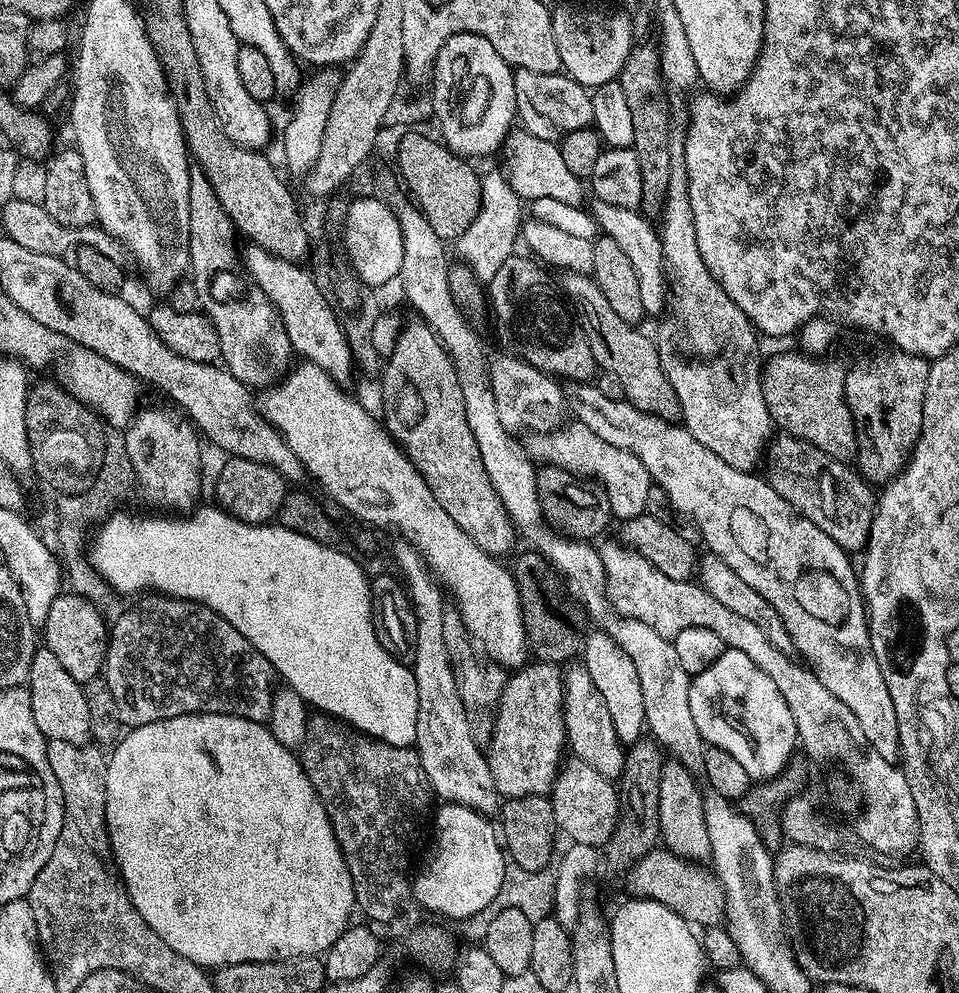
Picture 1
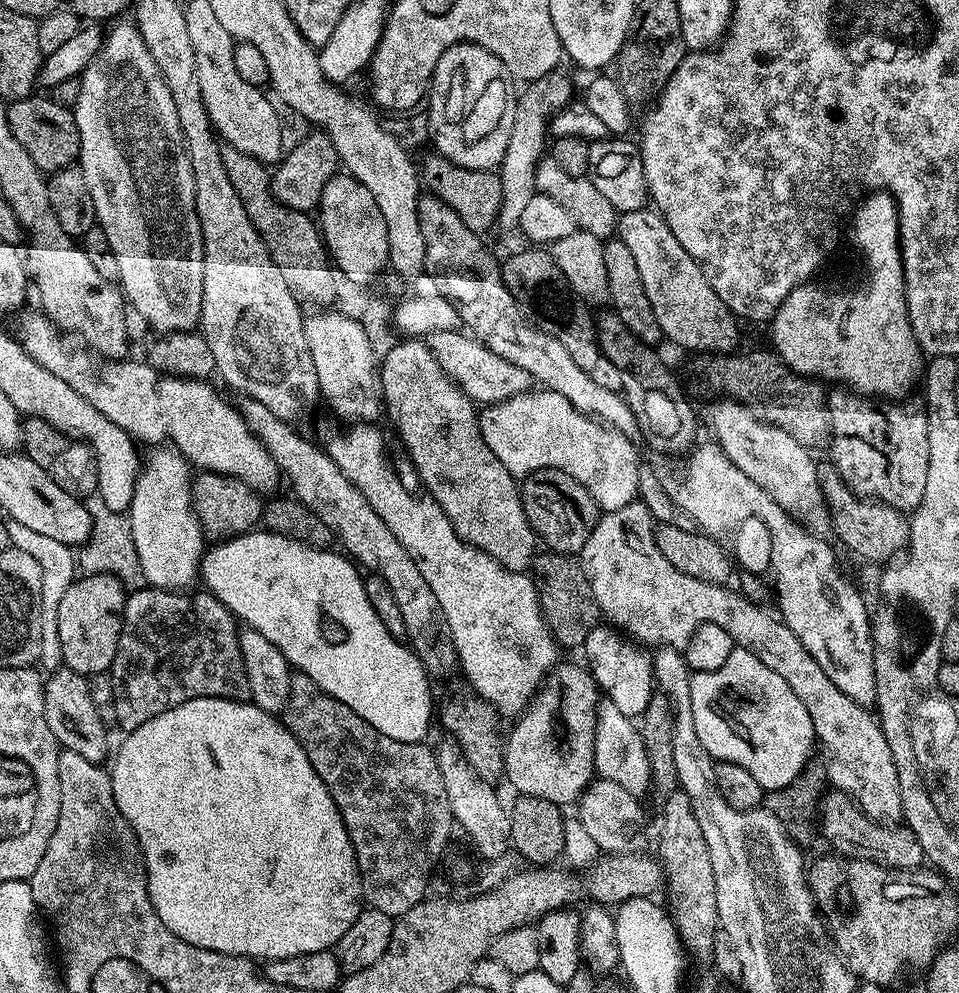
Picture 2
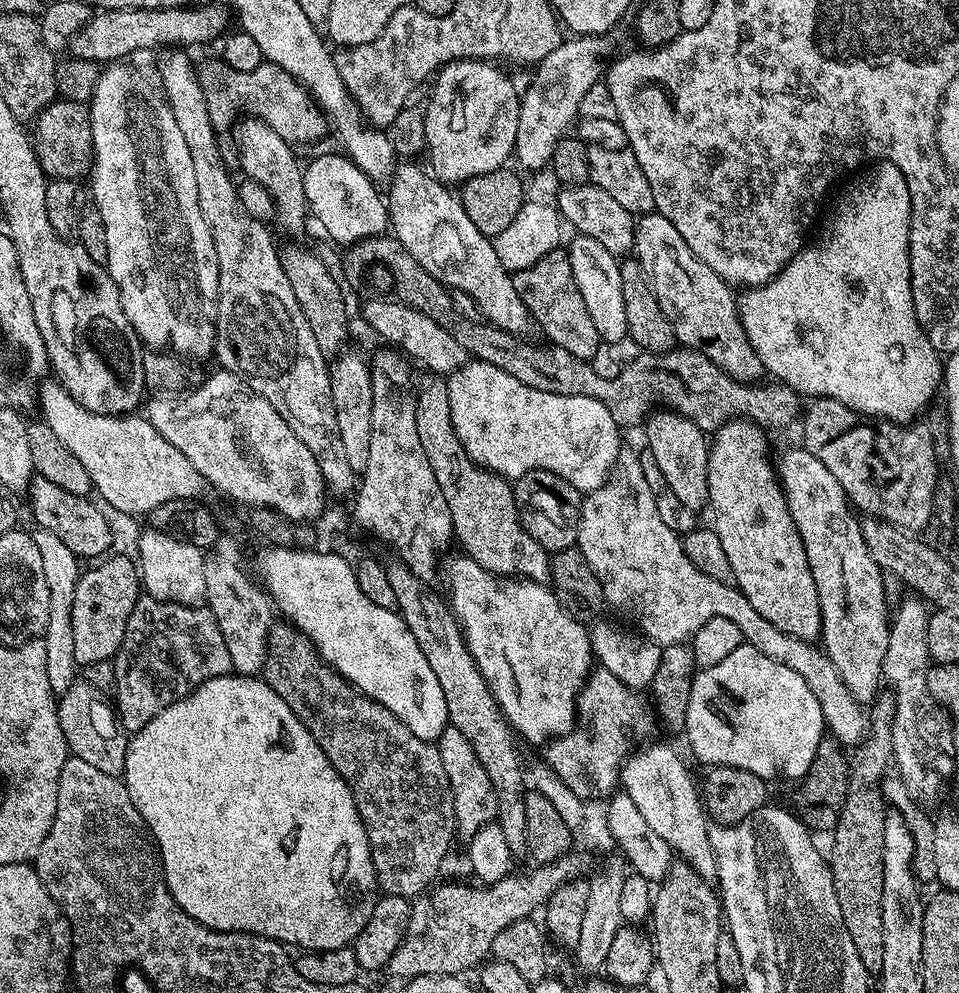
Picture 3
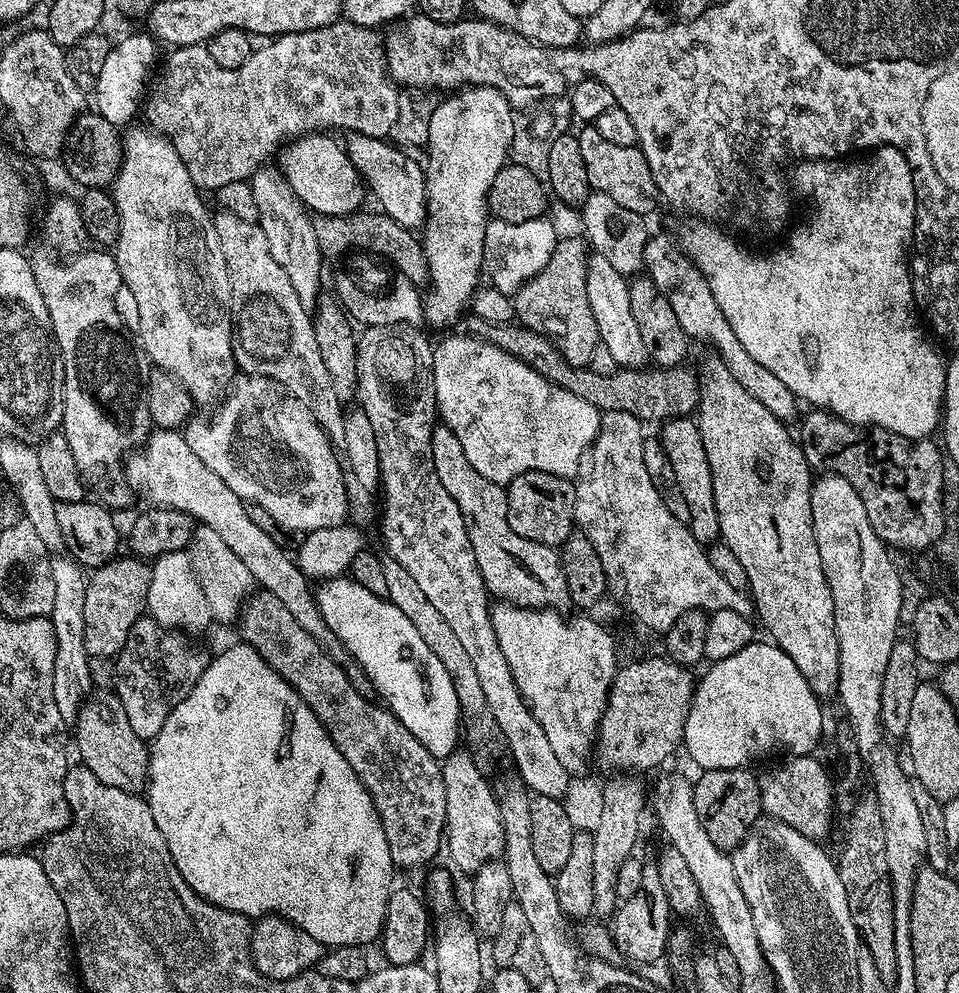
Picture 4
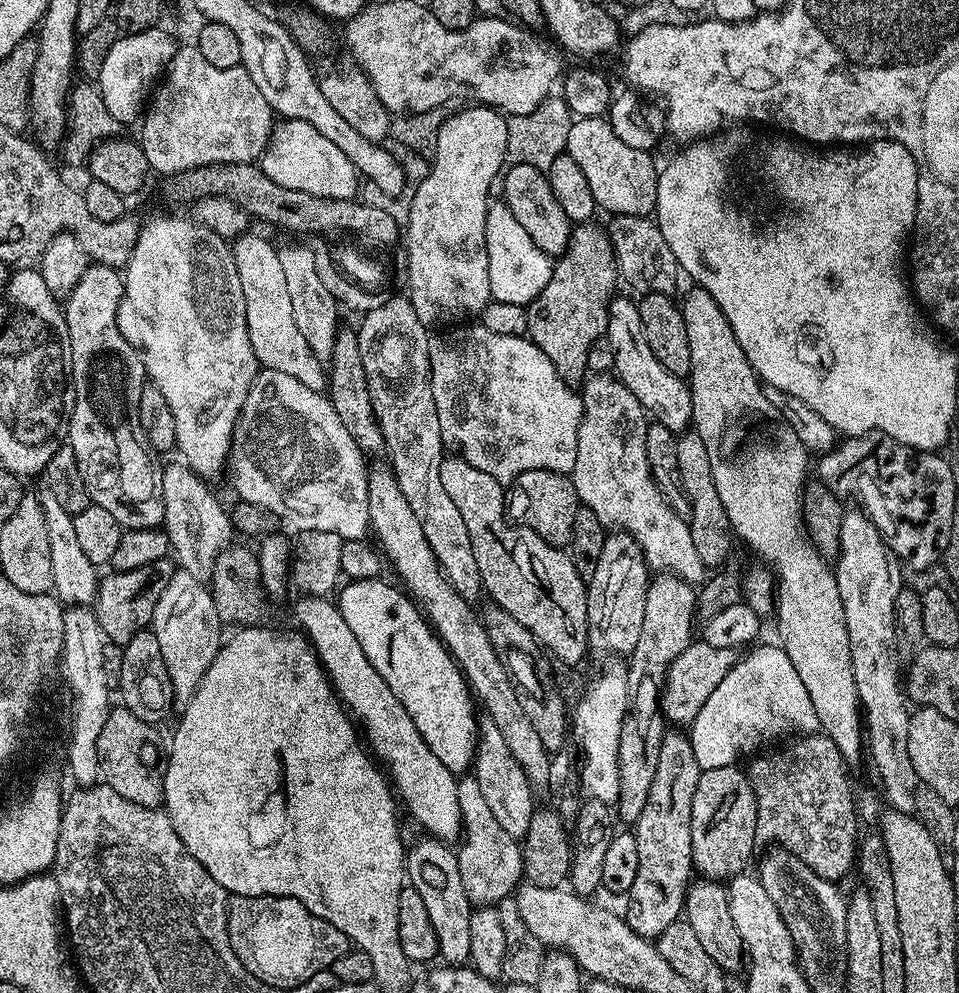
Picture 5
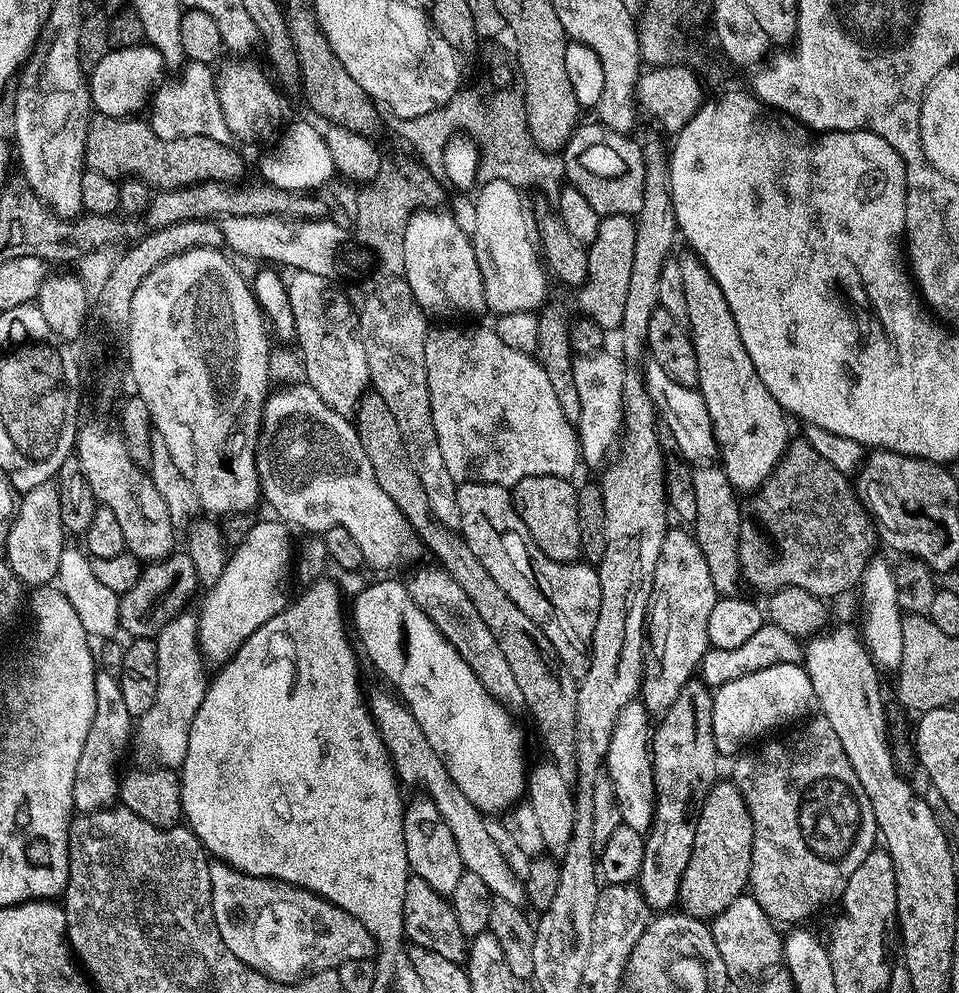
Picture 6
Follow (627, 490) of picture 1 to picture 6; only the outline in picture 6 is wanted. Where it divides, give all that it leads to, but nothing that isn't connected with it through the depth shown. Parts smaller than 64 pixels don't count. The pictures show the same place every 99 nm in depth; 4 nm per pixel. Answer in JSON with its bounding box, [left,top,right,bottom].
[424,327,581,489]

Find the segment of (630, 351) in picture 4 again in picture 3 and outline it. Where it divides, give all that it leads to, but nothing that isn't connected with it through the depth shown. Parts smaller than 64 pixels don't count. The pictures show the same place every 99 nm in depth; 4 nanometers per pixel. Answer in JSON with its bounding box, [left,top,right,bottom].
[566,235,627,344]

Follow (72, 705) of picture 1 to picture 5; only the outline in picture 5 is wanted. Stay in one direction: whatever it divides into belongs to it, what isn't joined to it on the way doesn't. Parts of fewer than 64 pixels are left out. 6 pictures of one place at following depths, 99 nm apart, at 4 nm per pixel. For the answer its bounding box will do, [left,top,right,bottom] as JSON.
[98,706,164,808]

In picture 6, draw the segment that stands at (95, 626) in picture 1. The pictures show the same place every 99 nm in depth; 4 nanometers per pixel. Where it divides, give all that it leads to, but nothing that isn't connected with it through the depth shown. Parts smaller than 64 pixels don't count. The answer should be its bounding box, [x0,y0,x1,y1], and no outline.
[120,550,201,638]

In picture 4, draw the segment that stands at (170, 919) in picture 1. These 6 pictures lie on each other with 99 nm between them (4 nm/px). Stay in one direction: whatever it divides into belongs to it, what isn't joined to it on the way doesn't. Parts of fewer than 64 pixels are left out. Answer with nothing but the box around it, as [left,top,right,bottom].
[146,642,394,946]

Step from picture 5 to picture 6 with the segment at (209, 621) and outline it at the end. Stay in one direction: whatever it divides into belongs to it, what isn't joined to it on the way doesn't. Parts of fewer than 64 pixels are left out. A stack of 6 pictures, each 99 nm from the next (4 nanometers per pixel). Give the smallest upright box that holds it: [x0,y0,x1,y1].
[134,611,206,770]

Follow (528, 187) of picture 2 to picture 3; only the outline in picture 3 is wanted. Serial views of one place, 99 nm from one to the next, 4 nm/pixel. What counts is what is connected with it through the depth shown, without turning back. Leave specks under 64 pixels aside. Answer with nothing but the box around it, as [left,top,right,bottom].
[513,34,608,173]

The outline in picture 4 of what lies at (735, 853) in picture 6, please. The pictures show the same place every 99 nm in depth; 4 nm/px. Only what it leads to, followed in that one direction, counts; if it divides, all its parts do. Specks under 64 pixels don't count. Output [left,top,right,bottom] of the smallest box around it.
[692,767,761,850]

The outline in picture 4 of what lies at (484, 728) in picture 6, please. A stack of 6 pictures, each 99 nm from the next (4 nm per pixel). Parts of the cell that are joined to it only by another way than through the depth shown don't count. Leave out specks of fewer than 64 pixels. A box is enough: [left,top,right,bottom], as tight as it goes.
[314,578,462,758]

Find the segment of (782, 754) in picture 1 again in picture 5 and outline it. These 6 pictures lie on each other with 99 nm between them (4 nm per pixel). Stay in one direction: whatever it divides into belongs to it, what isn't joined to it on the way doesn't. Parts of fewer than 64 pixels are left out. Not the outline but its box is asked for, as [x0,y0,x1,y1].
[690,646,820,769]

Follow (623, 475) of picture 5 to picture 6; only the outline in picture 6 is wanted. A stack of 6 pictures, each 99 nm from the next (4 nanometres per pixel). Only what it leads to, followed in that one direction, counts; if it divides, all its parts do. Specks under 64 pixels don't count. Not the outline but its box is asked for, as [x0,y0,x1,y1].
[572,350,626,469]

